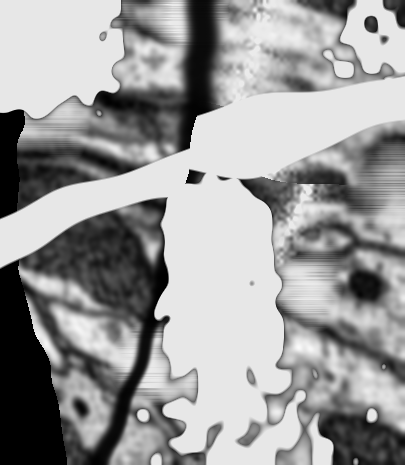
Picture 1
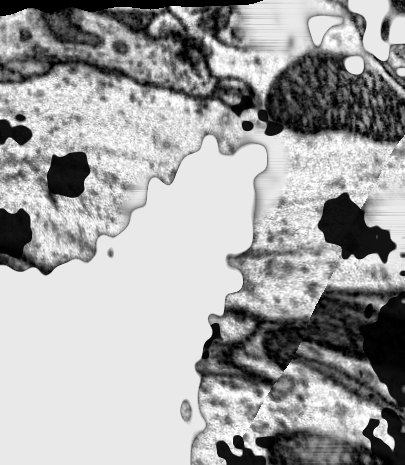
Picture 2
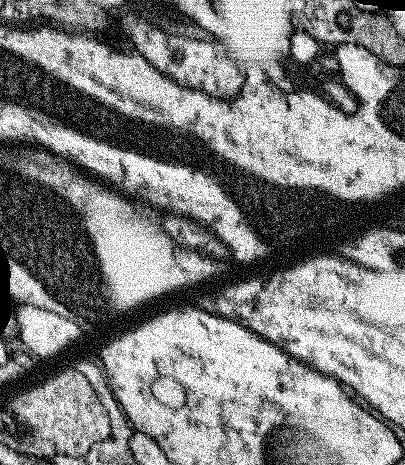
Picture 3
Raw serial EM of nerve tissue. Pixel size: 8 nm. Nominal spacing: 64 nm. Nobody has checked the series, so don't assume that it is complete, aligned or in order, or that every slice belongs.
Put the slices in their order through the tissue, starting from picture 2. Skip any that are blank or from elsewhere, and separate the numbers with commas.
2, 1, 3

